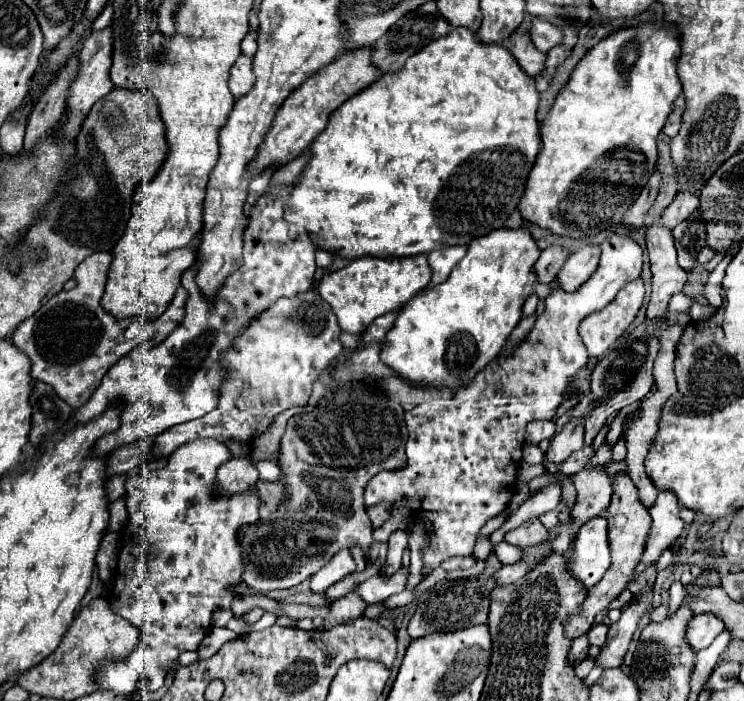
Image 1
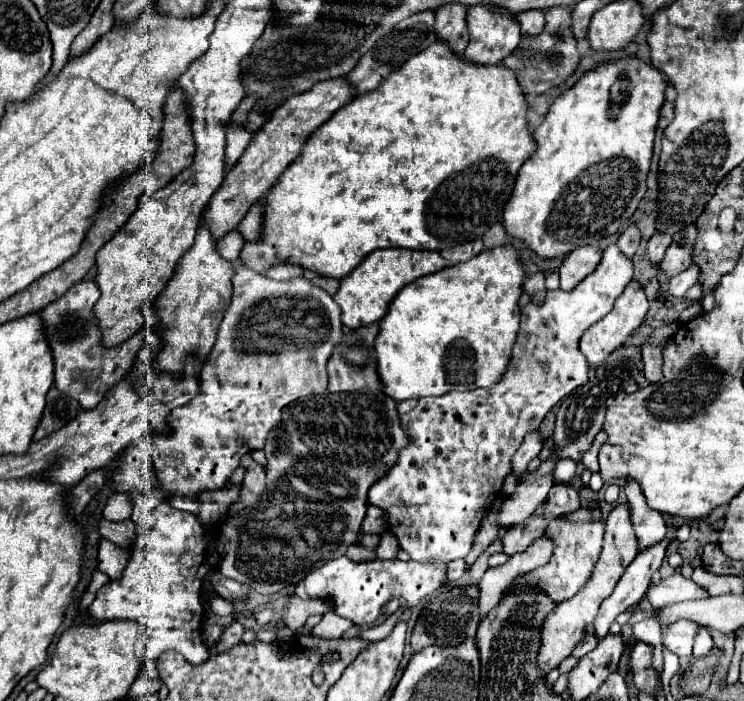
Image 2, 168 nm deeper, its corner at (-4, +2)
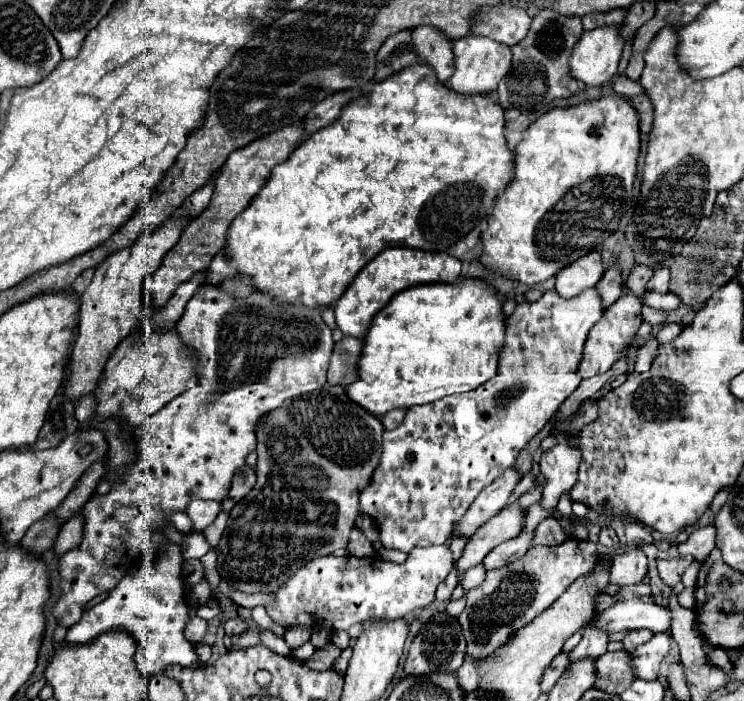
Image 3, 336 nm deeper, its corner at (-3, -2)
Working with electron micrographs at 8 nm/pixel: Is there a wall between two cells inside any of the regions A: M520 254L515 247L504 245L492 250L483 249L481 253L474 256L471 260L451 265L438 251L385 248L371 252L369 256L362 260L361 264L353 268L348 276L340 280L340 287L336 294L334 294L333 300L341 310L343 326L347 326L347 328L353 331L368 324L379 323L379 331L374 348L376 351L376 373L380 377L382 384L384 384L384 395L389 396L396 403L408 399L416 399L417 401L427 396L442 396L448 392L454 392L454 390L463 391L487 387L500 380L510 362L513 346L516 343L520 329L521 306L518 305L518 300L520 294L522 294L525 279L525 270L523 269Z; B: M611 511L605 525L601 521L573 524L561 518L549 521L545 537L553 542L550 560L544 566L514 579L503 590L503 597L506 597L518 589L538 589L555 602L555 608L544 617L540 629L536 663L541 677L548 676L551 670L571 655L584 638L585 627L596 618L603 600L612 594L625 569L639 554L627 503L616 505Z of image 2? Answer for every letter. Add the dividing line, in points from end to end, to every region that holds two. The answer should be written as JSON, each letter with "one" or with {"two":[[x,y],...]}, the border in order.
{"A":{"two":[[451,265],[408,283],[388,304],[386,312],[379,320],[379,323]]},"B":{"two":[[605,525],[599,554],[592,566],[591,574],[583,585],[570,597],[555,604]]}}

